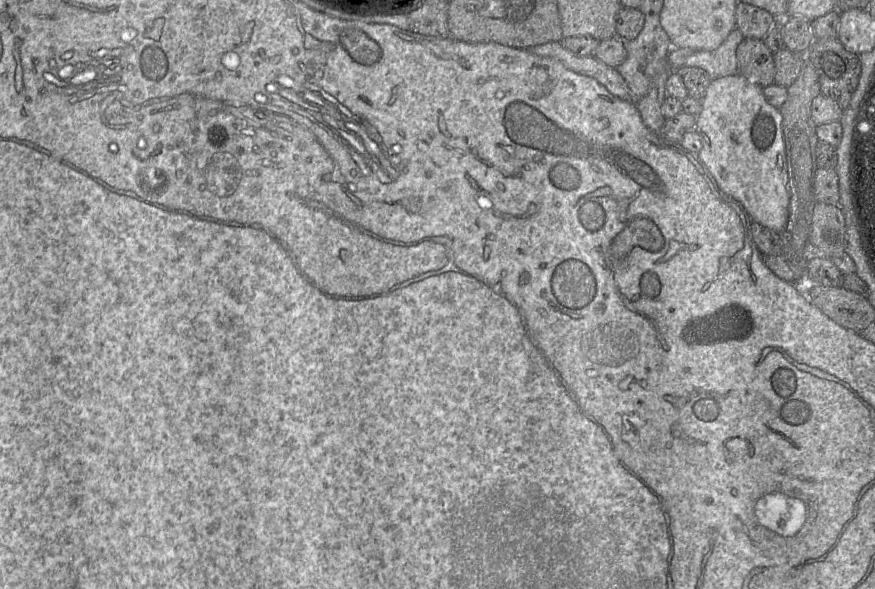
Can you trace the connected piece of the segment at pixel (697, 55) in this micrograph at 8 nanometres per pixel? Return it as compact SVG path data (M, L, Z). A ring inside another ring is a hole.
M735 27L716 49L694 52L686 58L684 66L702 68L711 79L735 75L739 73L736 49L743 39L741 31Z

